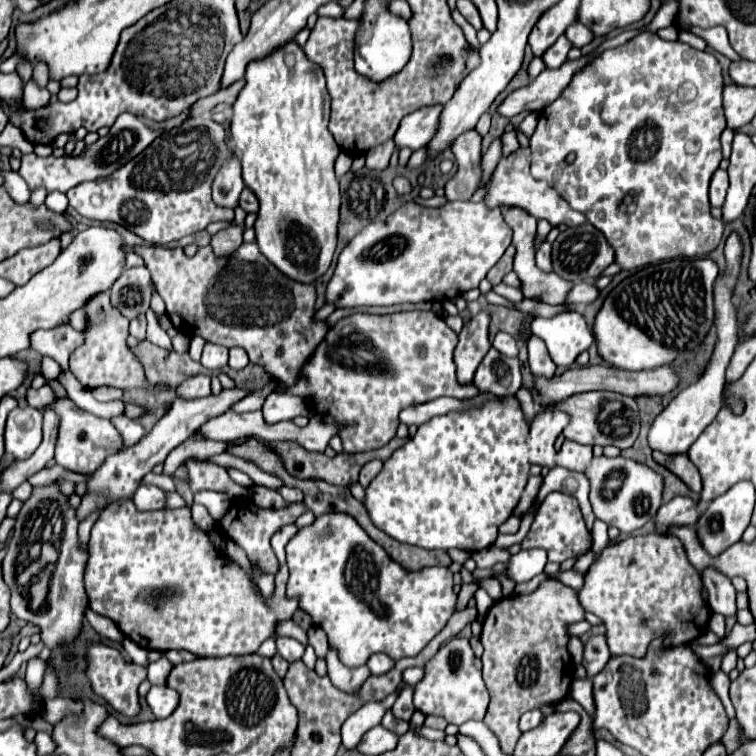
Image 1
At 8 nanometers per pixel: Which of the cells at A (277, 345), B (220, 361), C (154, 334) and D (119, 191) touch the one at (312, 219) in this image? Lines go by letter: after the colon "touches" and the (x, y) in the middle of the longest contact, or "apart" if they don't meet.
A: touches (277, 267)
B: apart
C: apart
D: touches (230, 140)

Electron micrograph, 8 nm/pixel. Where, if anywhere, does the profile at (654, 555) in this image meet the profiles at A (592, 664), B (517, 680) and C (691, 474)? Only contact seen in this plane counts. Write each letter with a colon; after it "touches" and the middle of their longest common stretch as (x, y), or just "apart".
A: touches (607, 645)
B: touches (581, 602)
C: apart

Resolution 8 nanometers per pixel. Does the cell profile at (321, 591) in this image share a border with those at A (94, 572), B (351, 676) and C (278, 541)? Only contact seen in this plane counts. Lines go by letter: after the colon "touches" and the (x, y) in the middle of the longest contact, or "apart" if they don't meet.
A: touches (287, 584)
B: touches (341, 658)
C: touches (287, 543)

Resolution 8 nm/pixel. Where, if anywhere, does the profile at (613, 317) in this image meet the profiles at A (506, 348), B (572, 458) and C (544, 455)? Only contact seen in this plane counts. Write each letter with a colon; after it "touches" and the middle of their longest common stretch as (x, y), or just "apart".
A: apart
B: apart
C: apart

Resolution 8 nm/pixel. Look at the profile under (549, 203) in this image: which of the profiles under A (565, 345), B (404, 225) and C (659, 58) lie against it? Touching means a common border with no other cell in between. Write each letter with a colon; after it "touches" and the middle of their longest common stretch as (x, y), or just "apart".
A: apart
B: touches (490, 204)
C: touches (554, 187)

